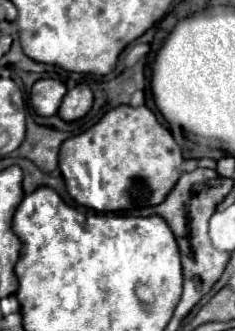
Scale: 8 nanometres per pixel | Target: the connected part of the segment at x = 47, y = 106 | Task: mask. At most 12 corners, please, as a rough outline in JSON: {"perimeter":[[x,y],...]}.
{"perimeter":[[39,79],[31,89],[37,115],[55,115],[67,93],[57,79]]}

